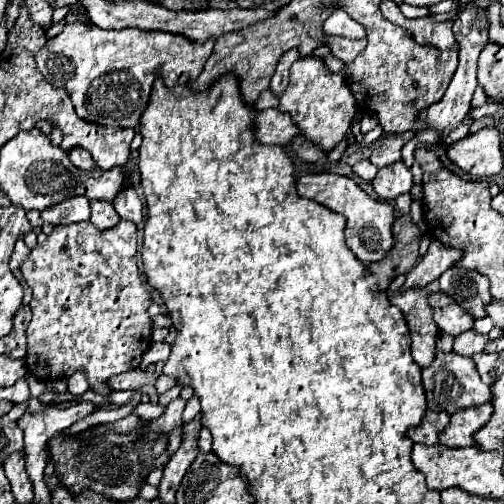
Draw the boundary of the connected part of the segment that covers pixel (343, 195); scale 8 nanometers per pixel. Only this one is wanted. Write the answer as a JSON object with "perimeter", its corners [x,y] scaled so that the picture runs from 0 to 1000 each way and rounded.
{"perimeter":[[[621,343],[621,347],[597,347],[589,355],[589,387],[621,395],[669,423],[677,423],[688,435],[685,446],[685,482],[716,518],[752,518],[764,498],[780,486],[776,446],[784,435],[780,411],[764,399],[736,395],[696,351],[665,347],[665,343]]]}

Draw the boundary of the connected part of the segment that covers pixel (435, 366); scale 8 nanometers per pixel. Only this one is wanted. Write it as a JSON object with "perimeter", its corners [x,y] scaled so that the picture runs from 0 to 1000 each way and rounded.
{"perimeter":[[[867,696],[863,716],[839,732],[839,768],[847,784],[847,804],[855,815],[887,815],[891,823],[970,800],[978,792],[974,768],[962,764],[946,740],[946,728],[935,708],[915,708],[907,700],[875,700]]]}

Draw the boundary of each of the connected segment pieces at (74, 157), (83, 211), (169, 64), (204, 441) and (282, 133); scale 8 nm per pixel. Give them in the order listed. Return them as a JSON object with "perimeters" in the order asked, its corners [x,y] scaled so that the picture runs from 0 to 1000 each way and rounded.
{"perimeters":[[[[161,292],[137,296],[133,308],[137,308],[141,323],[153,327],[157,335],[181,335],[181,331],[188,331],[188,319],[185,319],[185,312],[177,308],[177,300],[169,300],[169,296],[161,296]]],[[[137,391],[97,411],[97,419],[81,419],[81,438],[101,446],[137,446],[137,442],[177,438],[177,395]]],[[[133,46],[125,65],[97,77],[89,93],[73,105],[73,133],[85,153],[109,173],[125,173],[137,181],[149,220],[161,236],[196,244],[208,252],[272,252],[280,224],[292,212],[300,169],[308,153],[327,161],[327,173],[367,169],[375,157],[399,149],[411,117],[423,109],[427,77],[411,77],[407,85],[391,85],[371,77],[367,69],[331,65],[331,62],[288,62],[288,58],[200,58],[188,50],[165,46]]],[[[403,847],[403,851],[395,851],[391,875],[397,895],[403,895],[403,899],[415,899],[421,895],[421,867],[411,849]]],[[[526,216],[506,228],[506,268],[526,288],[573,288],[589,264],[577,232],[554,216]]]]}

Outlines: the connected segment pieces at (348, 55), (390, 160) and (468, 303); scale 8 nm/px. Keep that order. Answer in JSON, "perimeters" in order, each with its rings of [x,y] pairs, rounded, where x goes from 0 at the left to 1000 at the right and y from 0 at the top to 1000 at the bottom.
{"perimeters":[[[[649,73],[649,89],[657,93],[657,105],[677,117],[685,129],[700,125],[704,113],[724,97],[724,77],[685,77],[685,73]]],[[[835,256],[827,260],[800,260],[800,264],[776,264],[776,268],[764,268],[756,276],[748,276],[740,284],[740,300],[736,300],[736,312],[732,319],[748,331],[748,335],[760,335],[768,327],[780,327],[788,319],[796,319],[796,292],[819,276],[823,268],[831,268]]],[[[919,538],[919,550],[887,550],[883,542],[871,550],[871,569],[887,585],[895,585],[907,605],[915,605],[935,629],[954,633],[966,629],[962,609],[978,597],[970,581],[970,558],[938,538]]]]}

